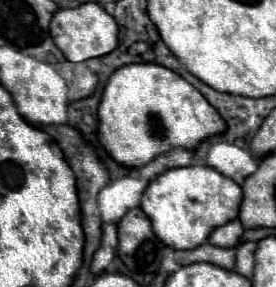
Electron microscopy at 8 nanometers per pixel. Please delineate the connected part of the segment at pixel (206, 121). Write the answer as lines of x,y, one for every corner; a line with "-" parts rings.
127,64
115,70
99,104
99,142
127,168
141,168
171,148
193,150
207,136
225,130
219,112
173,70
159,64

